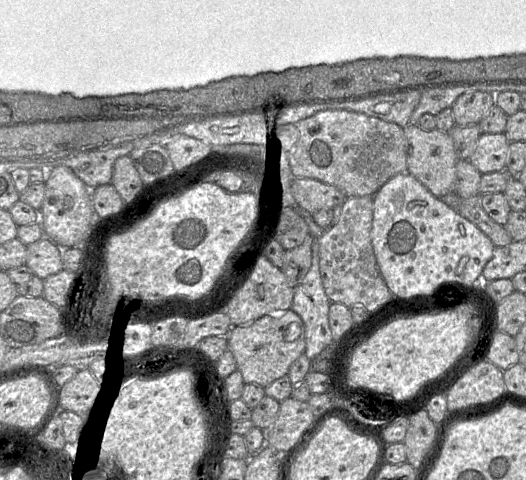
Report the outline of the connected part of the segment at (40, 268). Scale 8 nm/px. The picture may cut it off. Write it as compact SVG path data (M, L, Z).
M45 236L27 246L27 263L35 276L45 279L63 269L63 250Z

